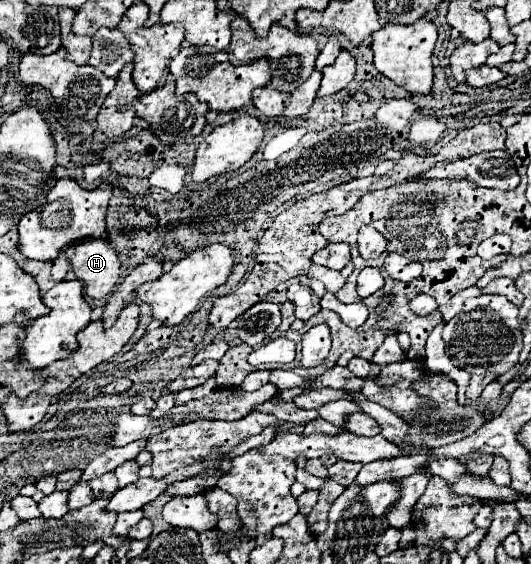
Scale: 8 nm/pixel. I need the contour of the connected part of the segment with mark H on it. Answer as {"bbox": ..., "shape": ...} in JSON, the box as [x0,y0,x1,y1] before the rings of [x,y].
{"bbox":[65,238,119,296],"shape":[[[103,238],[71,244],[65,250],[77,280],[83,282],[87,296],[107,296],[119,280],[119,258],[115,246]]]}

